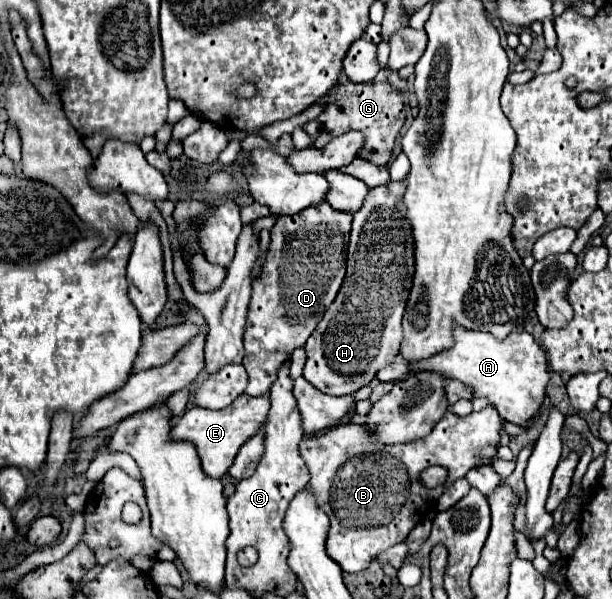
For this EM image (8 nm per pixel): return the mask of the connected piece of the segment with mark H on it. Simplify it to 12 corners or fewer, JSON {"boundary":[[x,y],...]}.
{"boundary":[[405,182],[353,216],[303,376],[355,394],[391,364],[413,278]]}

